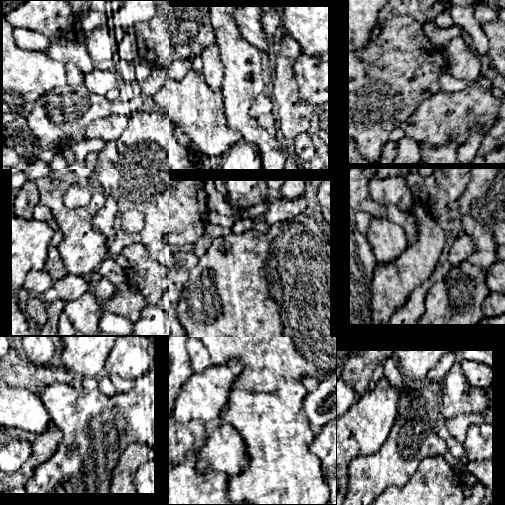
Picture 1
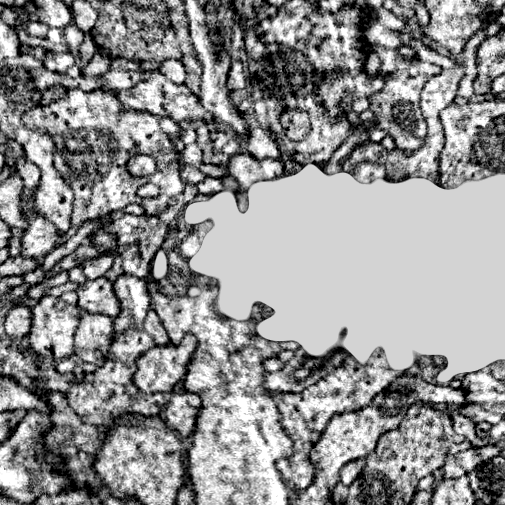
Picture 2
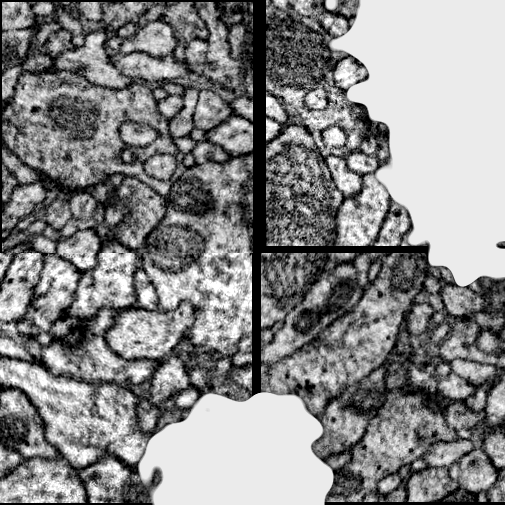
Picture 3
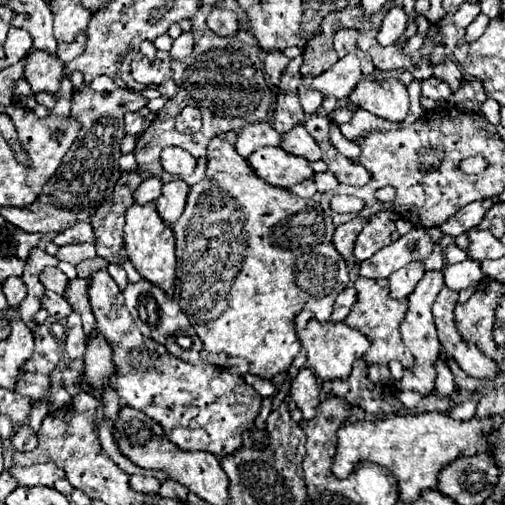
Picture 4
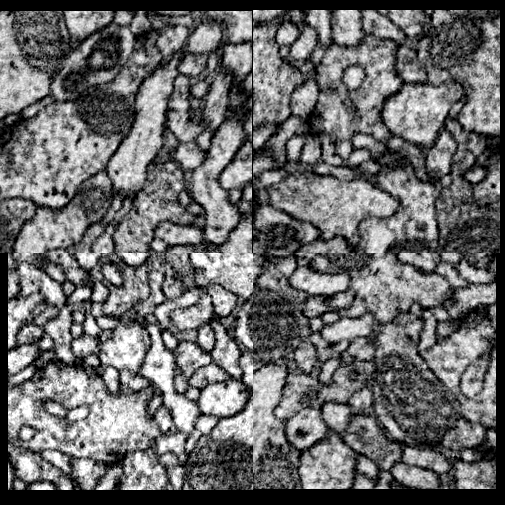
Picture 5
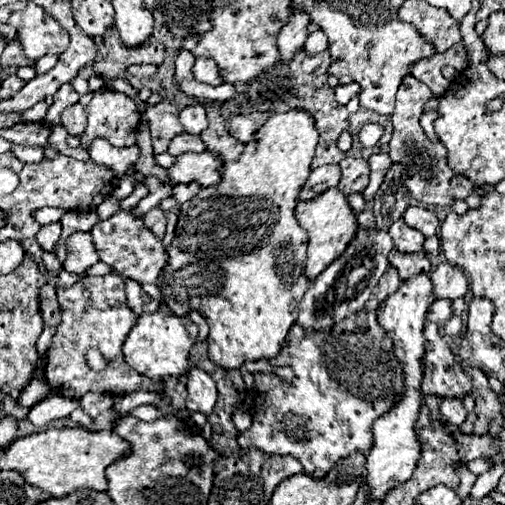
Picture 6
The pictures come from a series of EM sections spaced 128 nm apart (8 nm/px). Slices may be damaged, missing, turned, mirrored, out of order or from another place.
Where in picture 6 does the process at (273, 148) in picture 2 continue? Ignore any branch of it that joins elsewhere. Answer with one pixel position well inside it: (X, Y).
(243, 129)

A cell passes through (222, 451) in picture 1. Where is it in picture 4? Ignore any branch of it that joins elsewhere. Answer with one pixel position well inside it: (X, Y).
(304, 390)

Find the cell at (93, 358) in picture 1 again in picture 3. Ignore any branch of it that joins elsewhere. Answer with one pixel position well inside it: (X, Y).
(13, 299)

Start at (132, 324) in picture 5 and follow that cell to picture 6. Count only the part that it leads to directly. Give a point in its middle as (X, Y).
(111, 116)

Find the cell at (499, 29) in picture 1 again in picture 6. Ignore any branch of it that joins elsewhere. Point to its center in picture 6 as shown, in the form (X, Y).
(436, 26)

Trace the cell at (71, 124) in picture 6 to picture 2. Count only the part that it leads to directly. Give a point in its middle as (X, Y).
(56, 63)

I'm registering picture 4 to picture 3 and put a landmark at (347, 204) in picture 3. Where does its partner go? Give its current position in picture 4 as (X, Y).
(160, 238)

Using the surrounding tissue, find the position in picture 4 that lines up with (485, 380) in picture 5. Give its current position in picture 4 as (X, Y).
(16, 165)

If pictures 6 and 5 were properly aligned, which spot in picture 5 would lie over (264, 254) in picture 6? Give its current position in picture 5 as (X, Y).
(17, 24)

